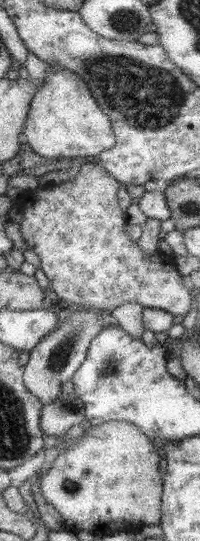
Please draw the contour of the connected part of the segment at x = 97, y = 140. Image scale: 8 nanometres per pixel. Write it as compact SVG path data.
M55 64L49 66L44 80L45 85L30 105L24 132L34 152L50 160L88 161L100 157L105 150L112 150L117 145L112 119L102 111L93 90L81 75Z

